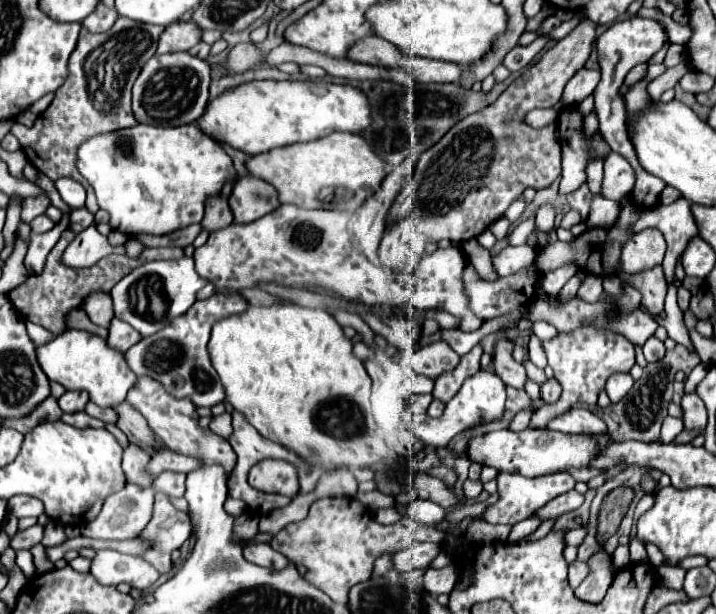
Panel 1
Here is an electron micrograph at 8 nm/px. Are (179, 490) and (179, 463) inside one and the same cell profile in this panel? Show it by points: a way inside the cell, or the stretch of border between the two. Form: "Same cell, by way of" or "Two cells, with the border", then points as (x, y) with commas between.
Two cells, with the border (152, 478), (159, 476), (161, 472), (178, 472), (186, 475)

